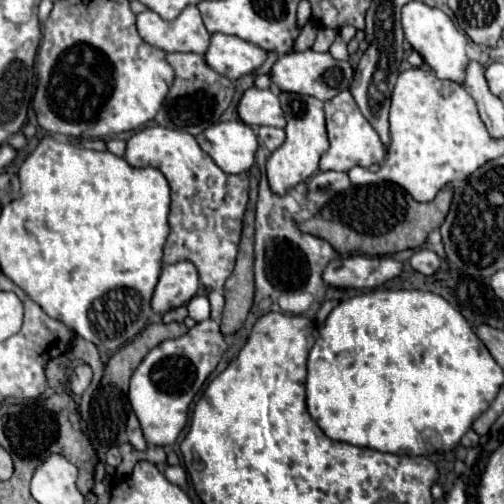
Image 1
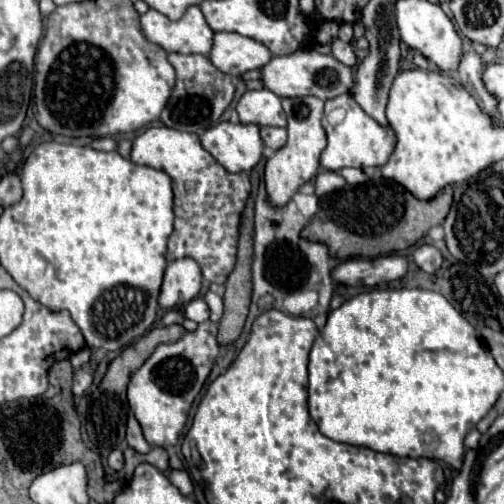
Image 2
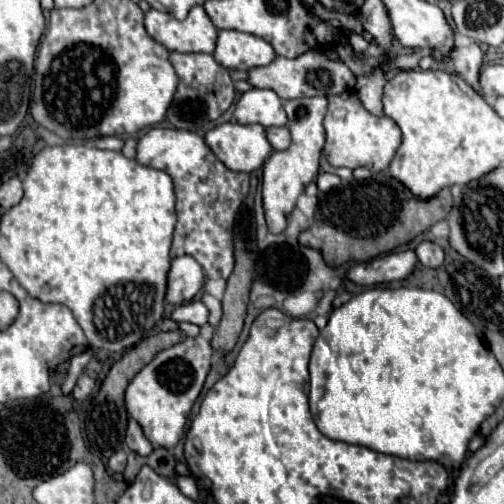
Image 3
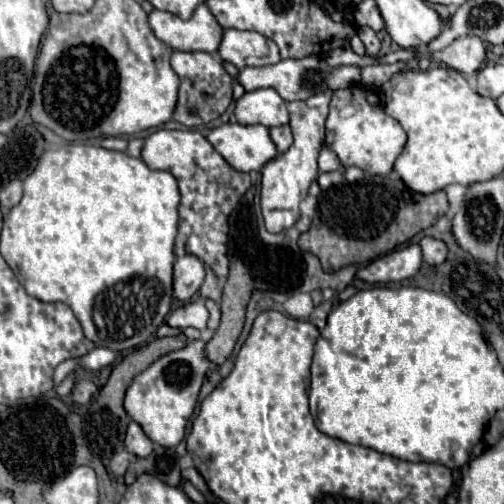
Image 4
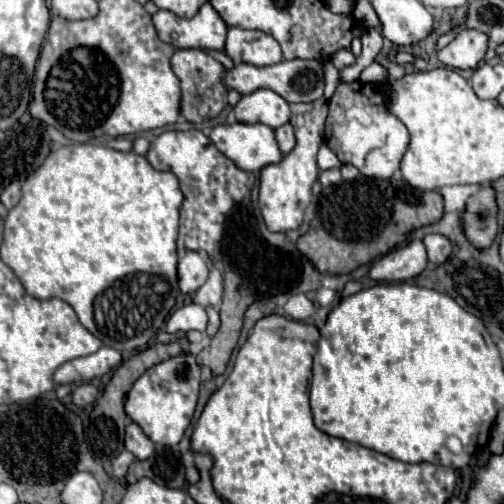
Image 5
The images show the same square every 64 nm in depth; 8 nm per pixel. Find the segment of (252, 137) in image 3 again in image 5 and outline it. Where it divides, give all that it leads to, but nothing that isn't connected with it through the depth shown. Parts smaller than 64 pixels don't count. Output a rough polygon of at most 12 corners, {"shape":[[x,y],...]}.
{"shape":[[220,124],[210,140],[238,168],[282,160],[266,124]]}

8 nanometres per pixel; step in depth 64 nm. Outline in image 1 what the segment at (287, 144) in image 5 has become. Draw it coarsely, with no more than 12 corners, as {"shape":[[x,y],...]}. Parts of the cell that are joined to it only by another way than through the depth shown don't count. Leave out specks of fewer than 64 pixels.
{"shape":[[260,126],[260,142],[274,152],[286,140],[282,128]]}

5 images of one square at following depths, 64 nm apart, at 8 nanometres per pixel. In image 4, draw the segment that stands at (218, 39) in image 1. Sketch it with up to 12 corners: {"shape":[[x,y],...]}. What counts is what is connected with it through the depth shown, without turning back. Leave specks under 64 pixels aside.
{"shape":[[224,30],[218,54],[236,68],[280,60],[274,40]]}

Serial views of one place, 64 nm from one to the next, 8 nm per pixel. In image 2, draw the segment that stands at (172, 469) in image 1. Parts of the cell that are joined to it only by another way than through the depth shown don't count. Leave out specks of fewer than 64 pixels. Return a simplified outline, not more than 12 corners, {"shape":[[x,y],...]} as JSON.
{"shape":[[170,470],[168,478],[184,496],[194,492],[188,472]]}

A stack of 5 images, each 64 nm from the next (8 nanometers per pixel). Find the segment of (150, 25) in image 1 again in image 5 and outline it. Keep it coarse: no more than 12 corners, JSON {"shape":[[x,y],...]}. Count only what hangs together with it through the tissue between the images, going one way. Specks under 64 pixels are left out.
{"shape":[[206,2],[194,18],[158,10],[160,40],[222,50],[228,26]]}

